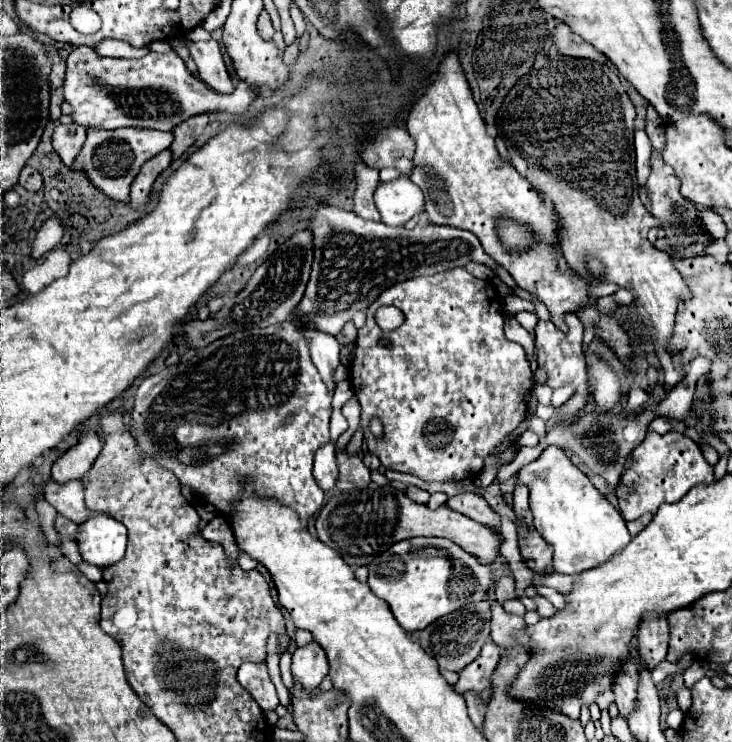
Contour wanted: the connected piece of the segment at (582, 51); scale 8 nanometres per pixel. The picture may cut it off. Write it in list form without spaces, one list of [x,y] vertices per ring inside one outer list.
[[[558,23],[554,29],[554,43],[558,47],[558,51],[562,55],[570,55],[570,57],[584,57],[584,59],[592,59],[592,61],[608,61],[602,53],[598,53],[590,43],[582,41],[582,37],[574,35],[568,25]]]

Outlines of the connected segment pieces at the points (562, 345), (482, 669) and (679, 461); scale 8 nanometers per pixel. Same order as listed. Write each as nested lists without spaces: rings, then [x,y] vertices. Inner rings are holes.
[[[566,315],[568,333],[562,333],[552,321],[538,321],[536,325],[536,343],[538,343],[538,365],[546,369],[548,381],[552,389],[560,389],[564,385],[574,385],[576,393],[566,401],[566,405],[560,409],[560,415],[566,419],[572,419],[584,405],[586,405],[586,359],[582,357],[580,349],[580,319],[576,315]],[[570,353],[570,359],[568,359]],[[580,353],[580,359],[576,359]],[[574,357],[574,359],[572,359]]]
[[[486,641],[480,655],[460,671],[460,679],[454,685],[454,691],[466,693],[472,689],[472,691],[478,691],[484,701],[488,701],[490,675],[494,673],[498,661],[500,661],[500,647],[494,641]]]
[[[648,431],[646,439],[634,449],[632,465],[622,475],[622,481],[616,489],[616,499],[620,513],[626,521],[634,521],[644,513],[656,513],[662,503],[680,501],[694,485],[712,483],[714,471],[712,465],[706,463],[698,443],[690,437],[672,431],[666,435],[658,435],[656,431]]]

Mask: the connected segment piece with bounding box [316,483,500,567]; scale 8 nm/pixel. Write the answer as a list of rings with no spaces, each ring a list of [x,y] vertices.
[[[376,483],[352,491],[332,493],[318,513],[316,531],[320,541],[338,551],[350,567],[368,565],[372,561],[372,551],[382,553],[390,545],[412,537],[450,539],[460,545],[466,553],[472,553],[476,559],[480,559],[484,565],[492,563],[500,549],[500,539],[486,525],[476,523],[454,509],[448,509],[446,505],[438,509],[428,509],[426,505],[408,499],[402,491],[394,489],[392,485],[382,487]]]

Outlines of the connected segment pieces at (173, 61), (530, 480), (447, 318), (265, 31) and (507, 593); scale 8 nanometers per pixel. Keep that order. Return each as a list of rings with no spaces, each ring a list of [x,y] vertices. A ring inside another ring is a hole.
[[[76,47],[68,61],[66,61],[66,83],[64,83],[64,97],[74,107],[74,121],[84,127],[104,127],[104,129],[118,129],[118,127],[144,127],[144,129],[158,129],[158,131],[172,131],[176,125],[188,121],[192,115],[200,113],[230,113],[242,115],[248,111],[248,105],[254,101],[252,89],[240,81],[232,95],[220,95],[204,85],[196,75],[192,75],[184,61],[174,53],[148,53],[142,59],[112,59],[112,57],[98,57],[92,47]]]
[[[546,449],[536,461],[518,471],[516,485],[526,485],[532,497],[536,531],[554,547],[554,569],[574,575],[602,565],[630,543],[630,533],[616,507],[600,497],[590,479],[560,451]]]
[[[456,267],[456,269],[450,269],[450,271],[444,271],[444,273],[434,273],[430,277],[414,277],[414,279],[408,279],[408,281],[402,281],[402,283],[396,283],[392,285],[390,289],[386,289],[366,311],[368,319],[366,319],[366,325],[362,329],[358,329],[358,337],[356,337],[356,357],[348,369],[350,373],[350,383],[354,387],[354,393],[360,401],[360,407],[362,407],[362,429],[364,429],[364,437],[368,433],[368,451],[378,455],[382,465],[386,469],[392,469],[392,471],[400,471],[400,473],[410,473],[410,475],[416,475],[424,481],[460,481],[460,479],[466,479],[466,477],[472,477],[472,475],[478,475],[484,467],[484,459],[488,455],[494,453],[494,449],[502,443],[502,439],[512,433],[526,417],[526,399],[528,399],[528,393],[532,389],[532,371],[530,371],[530,363],[526,361],[524,357],[524,347],[514,343],[514,341],[508,341],[504,337],[504,317],[502,317],[502,299],[498,295],[498,291],[494,289],[494,285],[490,281],[482,281],[482,279],[476,279],[472,277],[464,267]],[[382,305],[394,305],[398,309],[402,309],[404,313],[404,323],[394,329],[394,331],[382,331],[376,321],[374,321],[374,313],[378,307]],[[386,337],[392,341],[390,347],[382,347],[380,345],[380,339]],[[372,417],[378,417],[382,427],[384,427],[384,433],[382,437],[374,437],[370,431],[368,431],[368,425],[370,425],[370,419]]]
[[[262,11],[260,17],[258,17],[258,33],[264,39],[272,39],[272,35],[274,35],[274,27],[272,27],[272,21],[270,21],[268,11]]]
[[[500,577],[494,583],[494,591],[496,591],[496,599],[500,605],[504,605],[504,601],[514,599],[516,597],[516,589],[514,589],[514,577]]]

